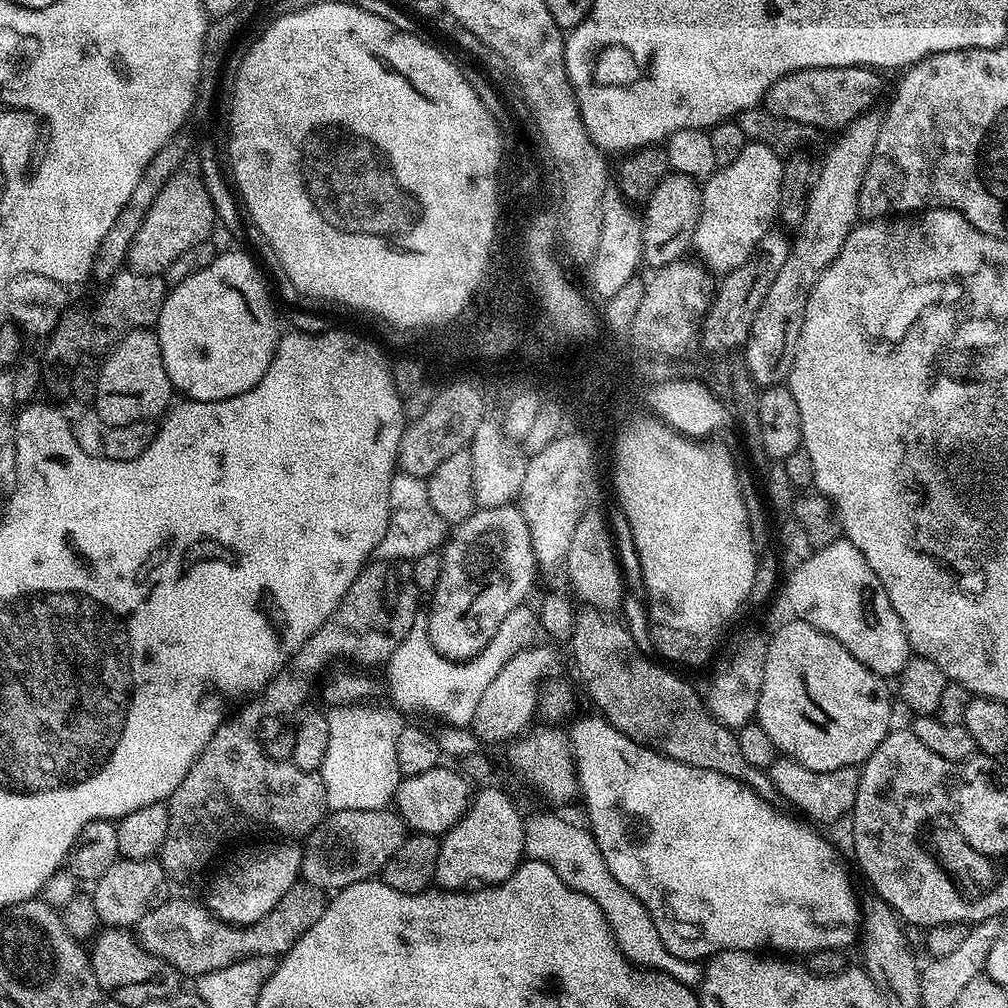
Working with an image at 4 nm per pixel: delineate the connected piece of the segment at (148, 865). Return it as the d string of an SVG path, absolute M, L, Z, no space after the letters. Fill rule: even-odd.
M121 858L116 860L114 866L110 866L106 874L99 876L90 889L94 910L98 910L101 925L131 929L142 918L146 918L150 910L164 903L169 895L168 883L170 883L170 877L164 871L164 865L159 859L126 860Z

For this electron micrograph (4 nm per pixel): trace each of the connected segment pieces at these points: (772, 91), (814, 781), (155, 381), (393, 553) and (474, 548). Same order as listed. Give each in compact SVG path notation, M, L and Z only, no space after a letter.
M868 66L798 68L778 78L764 93L762 104L774 115L802 126L843 130L873 105L874 96L880 90L880 76L879 71Z
M776 758L766 771L777 797L781 801L784 799L786 803L793 804L797 808L795 809L797 813L805 812L805 814L800 814L817 825L832 824L835 820L842 819L843 816L845 819L856 807L858 782L860 781L860 774L856 768L839 768L829 772L819 772L802 766L797 760Z
M140 328L123 336L103 357L94 411L100 415L101 425L122 426L126 422L163 417L173 403L172 396L174 389L162 362L162 350L155 331Z
M405 472L393 475L390 482L390 518L386 534L377 546L375 555L389 562L411 562L422 558L422 554L437 551L445 543L450 532L450 525L430 506L428 485L421 477L410 476Z
M508 505L502 508L481 509L473 512L470 518L466 518L466 522L457 524L451 529L450 535L440 552L440 561L442 562L442 574L438 574L438 586L430 594L432 609L428 612L428 624L426 623L428 643L432 644L434 650L445 656L447 660L455 662L473 660L488 645L490 638L494 638L499 624L502 623L502 618L506 618L506 614L510 614L510 610L514 610L519 604L523 604L529 599L527 597L528 591L531 590L532 583L536 580L536 571L538 571L536 555L532 550L532 539L526 526L526 520L522 518L519 507Z

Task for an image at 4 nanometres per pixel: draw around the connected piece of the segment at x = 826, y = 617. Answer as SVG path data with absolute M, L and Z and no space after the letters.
M841 538L830 546L815 549L811 556L799 561L795 567L796 569L788 576L788 585L784 588L784 596L792 607L791 615L833 636L871 672L877 672L885 678L899 677L901 670L910 659L908 635L902 626L902 618L894 614L894 606L890 606L890 598L886 598L886 590L882 582L878 582L878 574L870 570L870 562L862 558L860 551L847 538Z

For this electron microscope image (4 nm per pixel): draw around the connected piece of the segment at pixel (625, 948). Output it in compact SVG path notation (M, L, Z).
M536 816L524 825L524 850L527 859L550 866L550 870L554 870L554 874L558 874L558 878L570 886L570 890L578 890L578 894L586 894L586 898L594 898L594 902L598 902L622 954L630 963L665 972L676 980L686 977L689 985L699 985L701 965L689 963L666 950L658 934L658 926L654 926L654 918L650 918L646 906L642 906L642 902L638 902L638 898L634 898L634 894L630 894L630 890L626 890L626 886L622 886L614 874L610 874L610 866L606 866L606 858L602 858L602 850L598 850L596 839L587 827L579 828L560 816Z

